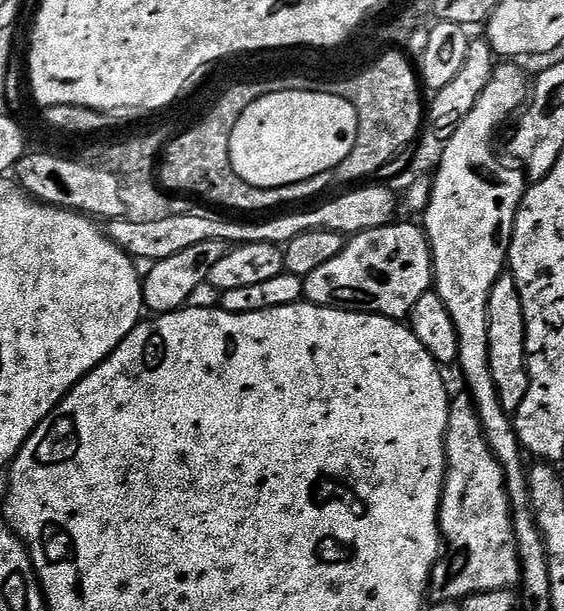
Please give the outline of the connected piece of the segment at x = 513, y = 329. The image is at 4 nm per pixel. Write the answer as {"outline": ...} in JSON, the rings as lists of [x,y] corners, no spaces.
{"outline":[[[504,274],[492,286],[492,294],[488,302],[488,358],[492,378],[496,382],[498,400],[508,413],[518,411],[520,402],[524,402],[524,394],[528,394],[530,371],[526,369],[526,323],[524,310],[520,302],[520,294],[513,276]]]}

